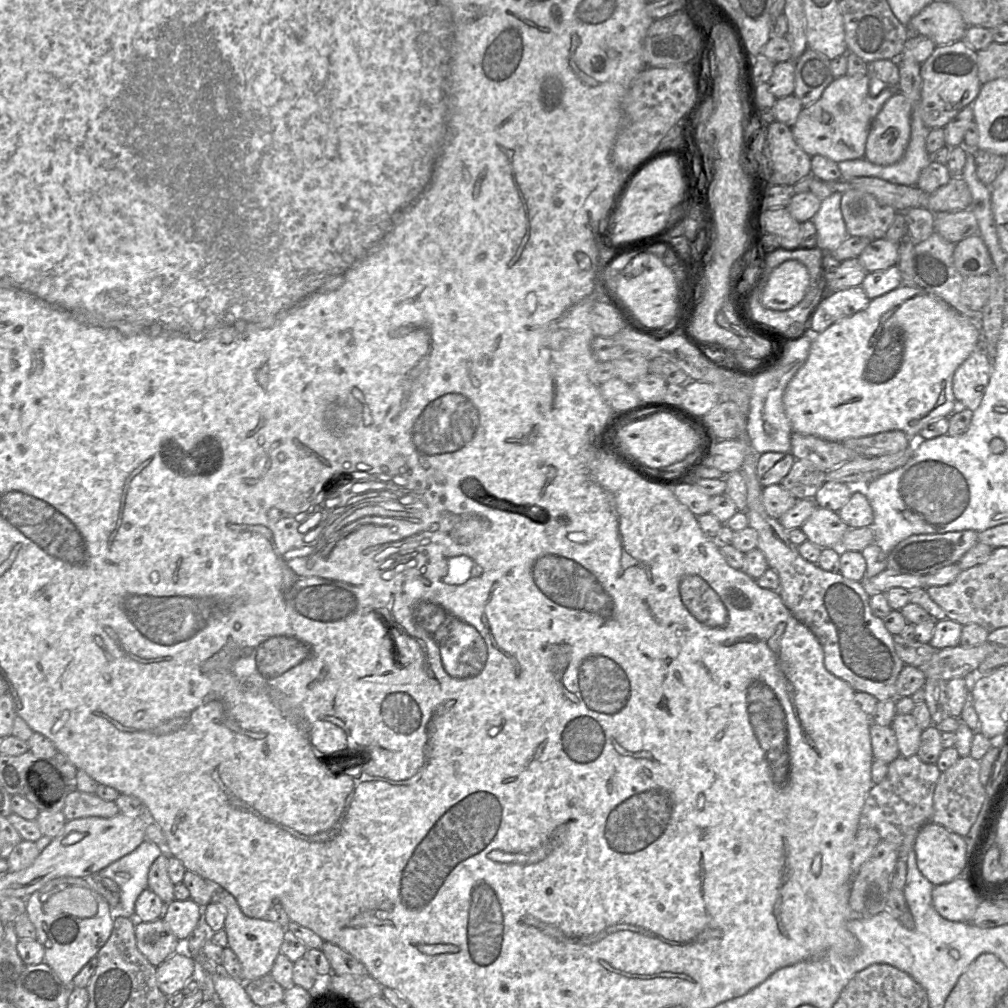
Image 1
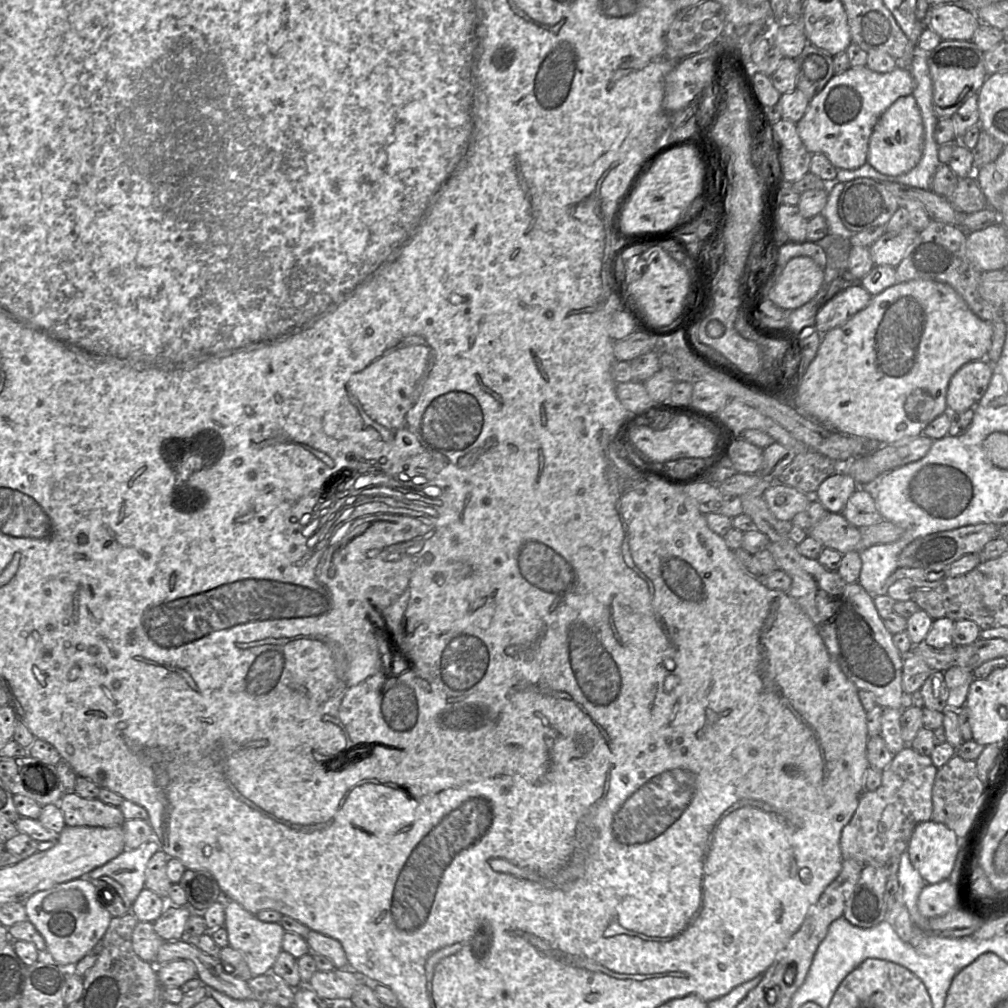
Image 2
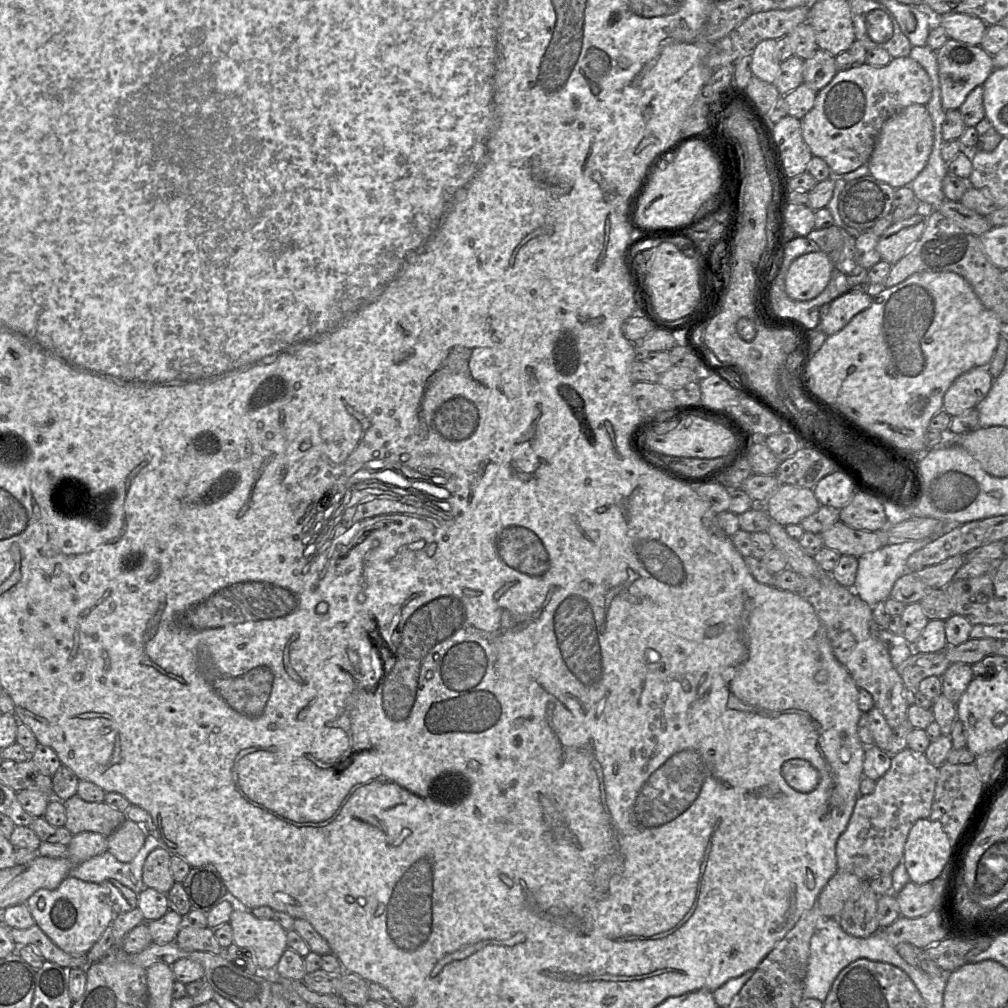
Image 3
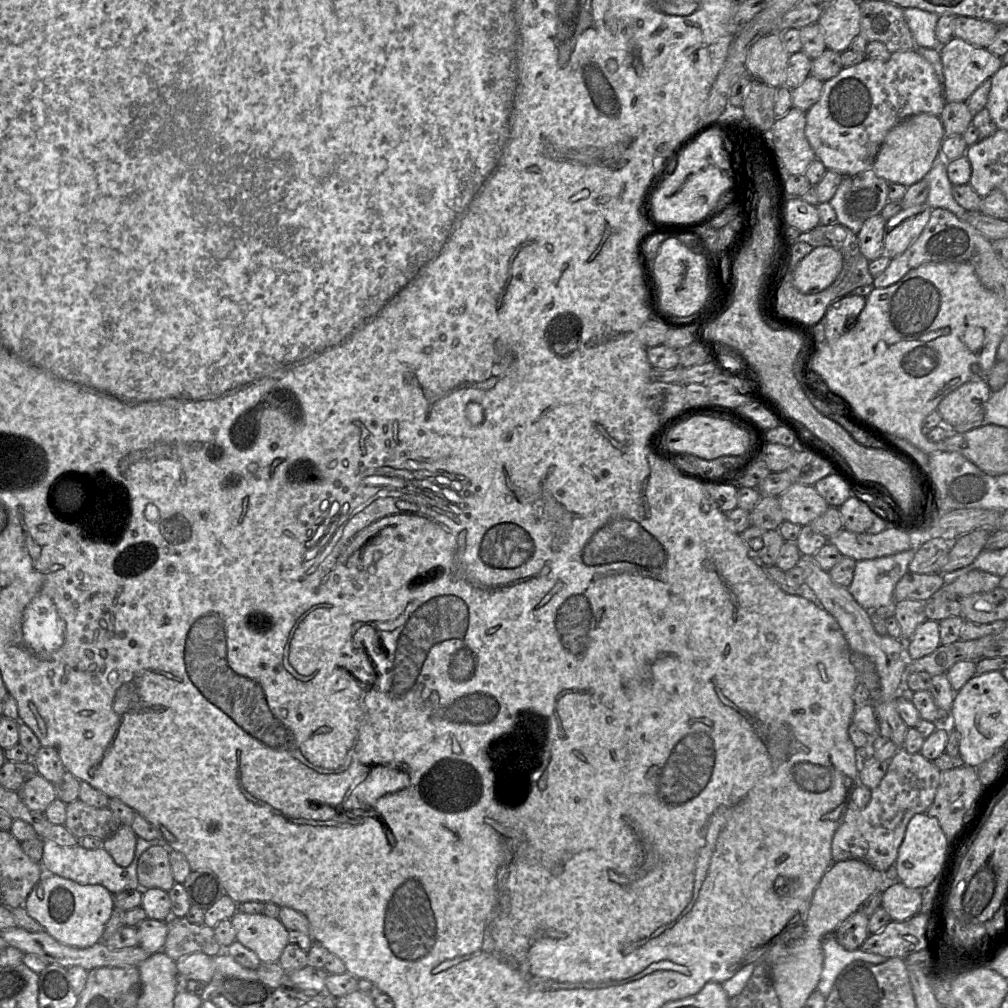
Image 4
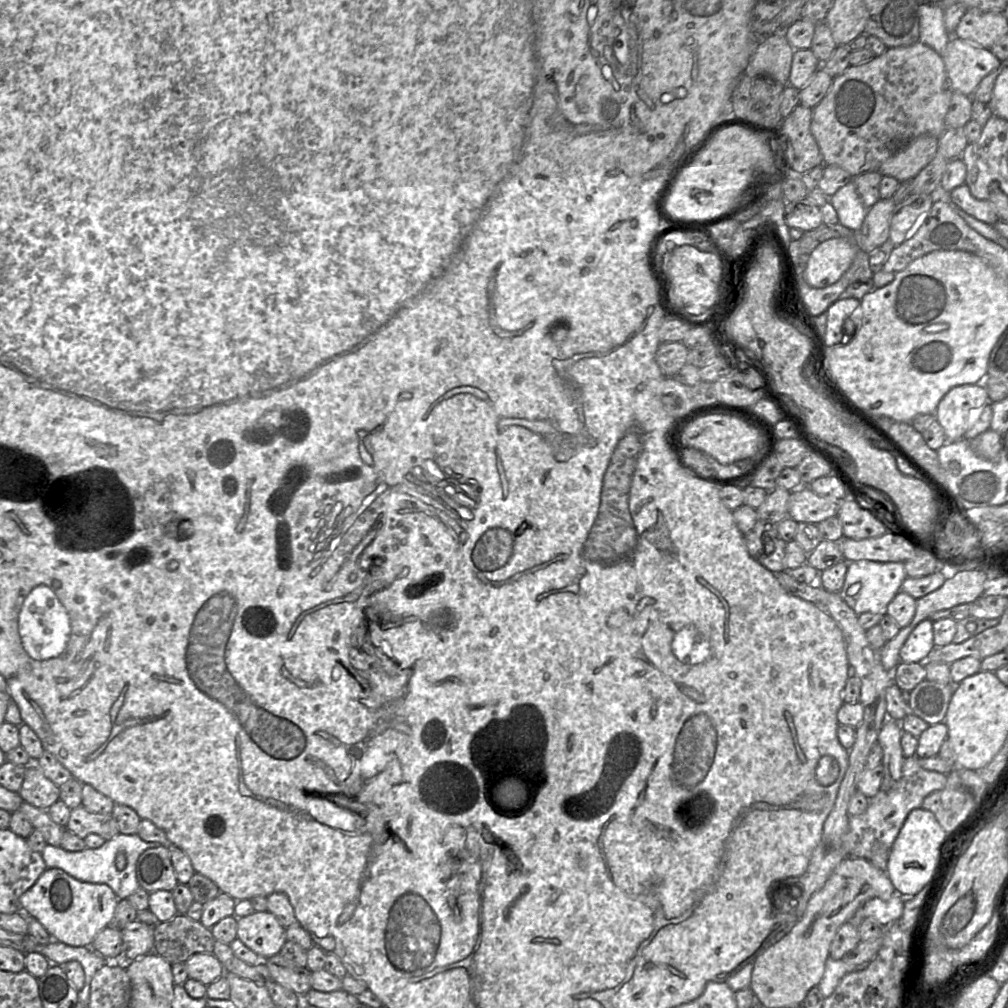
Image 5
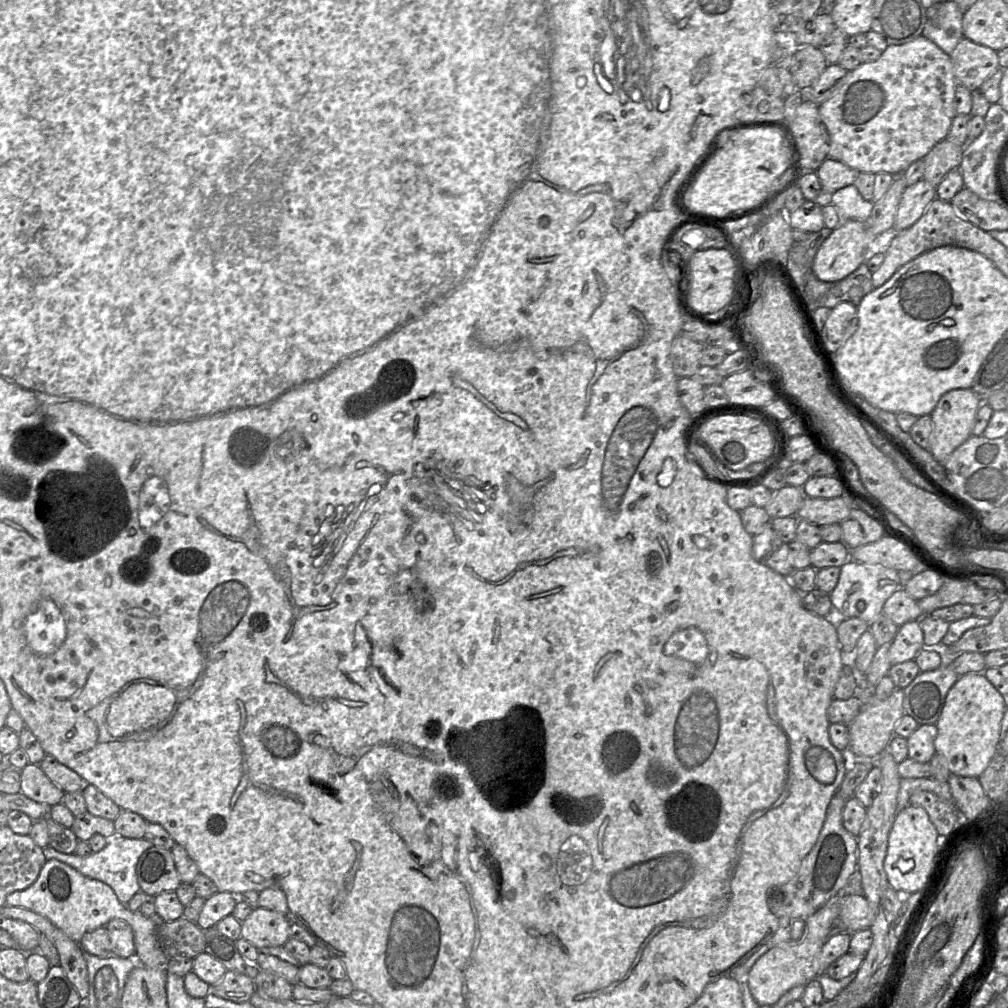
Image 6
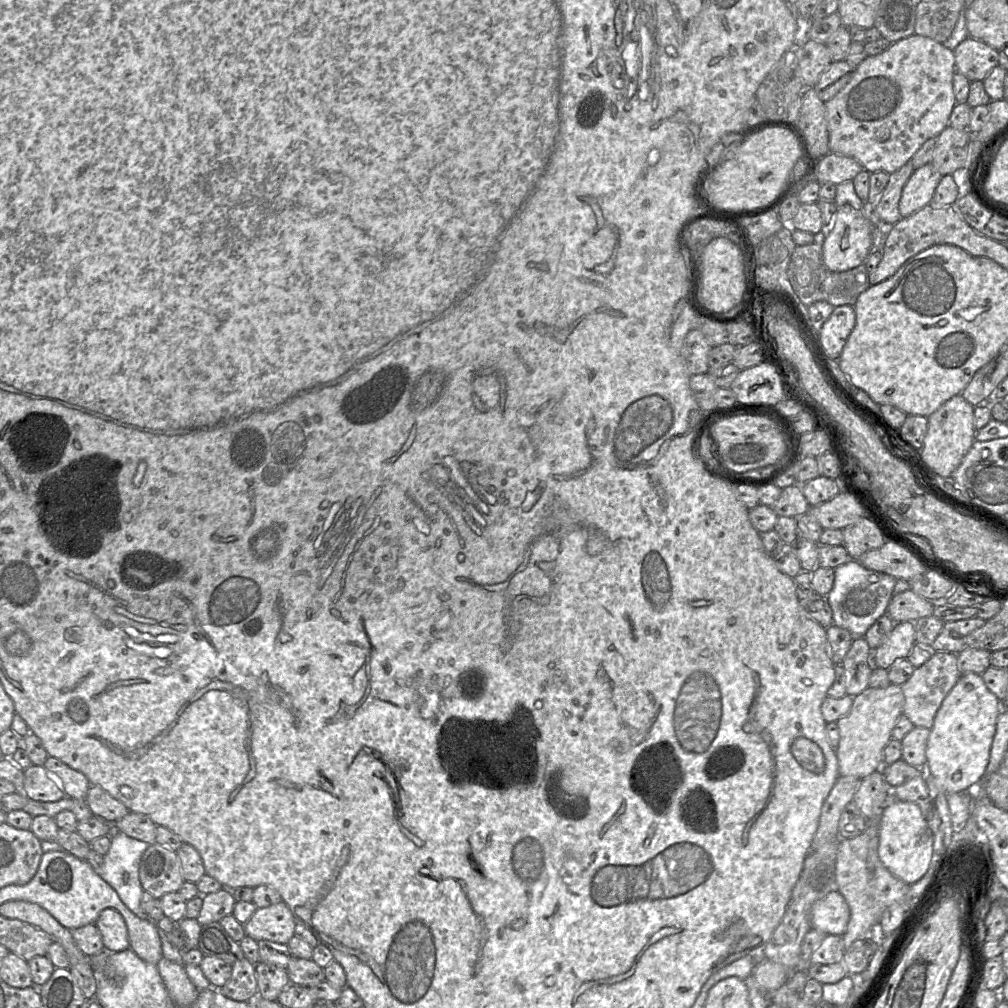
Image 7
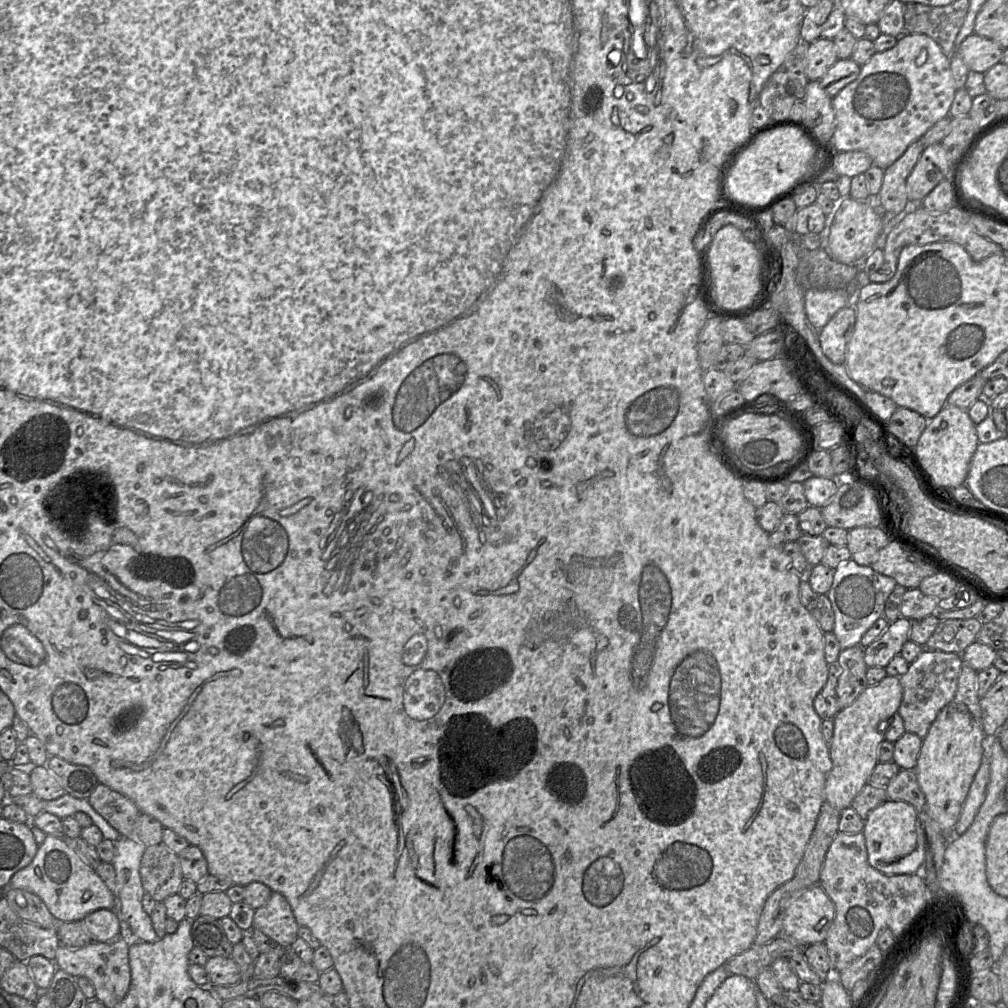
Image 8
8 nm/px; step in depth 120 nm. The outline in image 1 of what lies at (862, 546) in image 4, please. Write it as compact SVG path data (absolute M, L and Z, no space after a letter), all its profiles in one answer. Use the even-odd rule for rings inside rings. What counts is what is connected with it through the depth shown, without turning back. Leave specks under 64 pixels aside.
M817 507L801 526L807 539L820 548L840 548L850 528L837 512Z

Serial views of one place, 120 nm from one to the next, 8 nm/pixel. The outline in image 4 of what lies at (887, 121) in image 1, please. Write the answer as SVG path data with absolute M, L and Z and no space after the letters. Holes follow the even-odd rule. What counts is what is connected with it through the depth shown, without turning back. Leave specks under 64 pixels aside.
M920 113L899 121L884 138L872 170L888 183L902 184L909 187L922 180L940 154L940 147L945 138L945 131L939 116Z

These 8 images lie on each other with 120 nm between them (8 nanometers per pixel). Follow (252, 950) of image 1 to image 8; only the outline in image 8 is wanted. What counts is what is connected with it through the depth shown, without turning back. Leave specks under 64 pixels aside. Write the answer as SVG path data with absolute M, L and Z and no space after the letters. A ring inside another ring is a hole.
M272 891L268 902L255 909L253 928L257 928L282 948L290 948L298 937L297 921L284 895Z

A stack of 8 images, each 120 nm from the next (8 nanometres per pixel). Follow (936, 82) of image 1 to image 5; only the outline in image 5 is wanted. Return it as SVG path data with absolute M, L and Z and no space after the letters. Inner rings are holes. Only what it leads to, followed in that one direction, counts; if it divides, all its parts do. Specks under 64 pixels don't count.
M956 36L950 38L942 58L952 90L967 96L986 75L1001 69L1001 61L990 49Z

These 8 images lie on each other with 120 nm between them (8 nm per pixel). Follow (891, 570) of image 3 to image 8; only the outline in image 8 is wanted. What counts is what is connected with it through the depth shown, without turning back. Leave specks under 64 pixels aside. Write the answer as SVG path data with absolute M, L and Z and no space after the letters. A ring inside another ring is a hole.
M852 559L841 563L834 570L833 582L826 595L834 611L833 633L841 650L860 645L863 635L884 616L886 601L896 585L893 578L876 572L871 566L861 566Z

